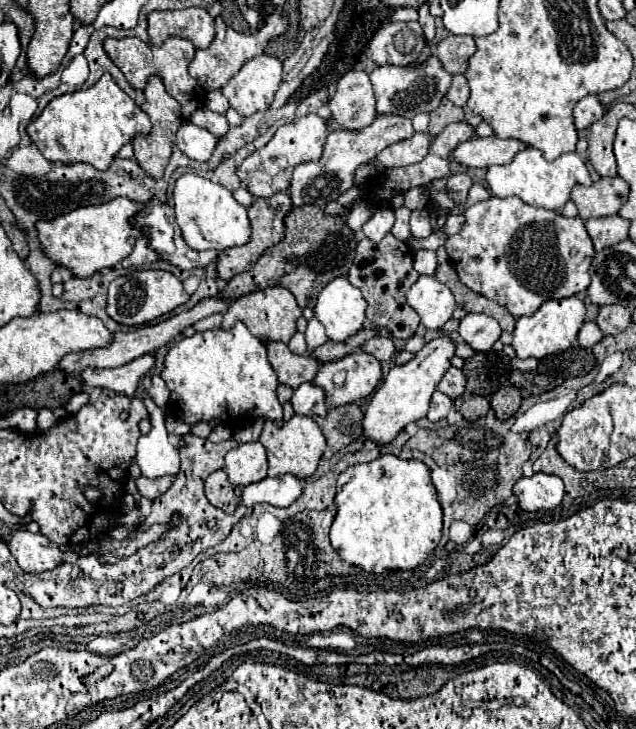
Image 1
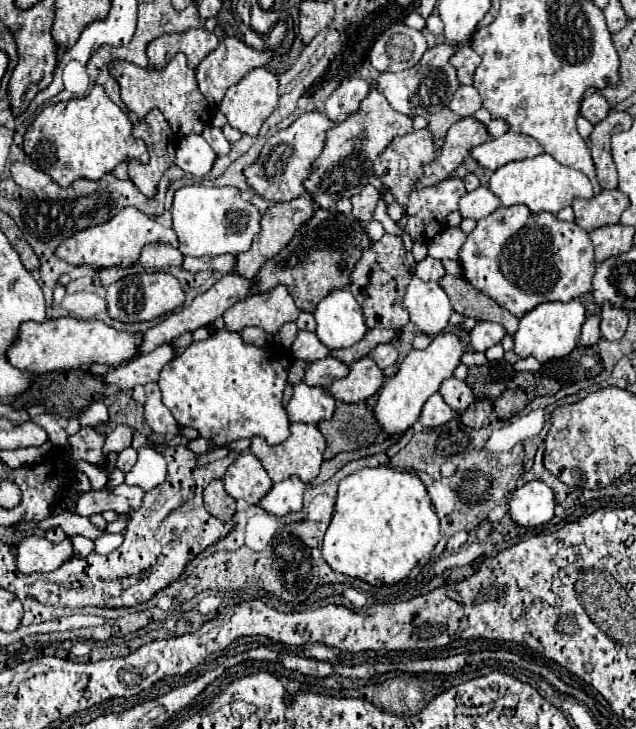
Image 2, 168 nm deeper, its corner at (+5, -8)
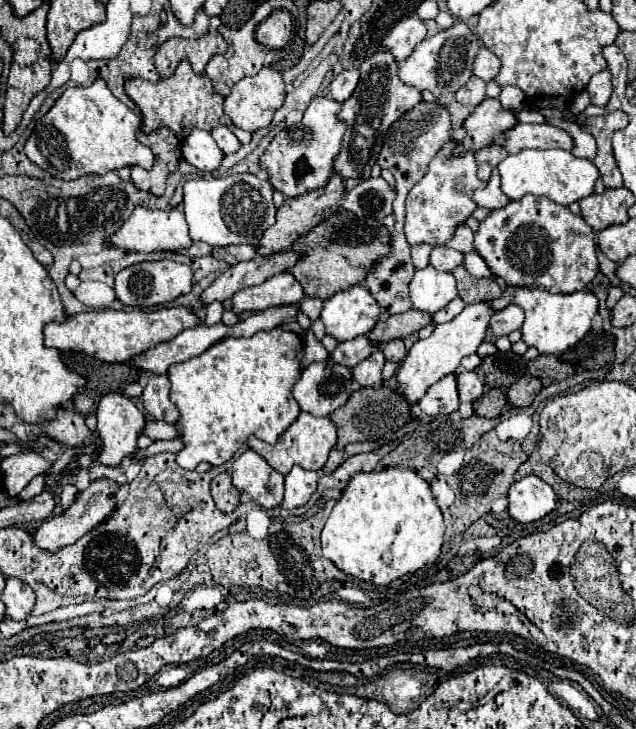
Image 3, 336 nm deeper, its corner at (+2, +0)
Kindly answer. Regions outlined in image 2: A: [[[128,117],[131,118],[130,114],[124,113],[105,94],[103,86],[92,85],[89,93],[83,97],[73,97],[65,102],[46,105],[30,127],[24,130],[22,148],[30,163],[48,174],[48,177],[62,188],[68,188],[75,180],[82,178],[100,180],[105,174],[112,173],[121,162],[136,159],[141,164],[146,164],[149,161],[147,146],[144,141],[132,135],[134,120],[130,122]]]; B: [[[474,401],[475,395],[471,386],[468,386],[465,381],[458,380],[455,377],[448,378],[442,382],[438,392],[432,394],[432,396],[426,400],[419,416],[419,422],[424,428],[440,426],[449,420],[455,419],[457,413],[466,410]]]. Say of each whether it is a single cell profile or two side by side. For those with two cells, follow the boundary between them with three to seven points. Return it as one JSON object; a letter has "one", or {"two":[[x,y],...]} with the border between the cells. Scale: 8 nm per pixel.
{"A":"one","B":{"two":[[438,391],[443,400],[456,413]]}}

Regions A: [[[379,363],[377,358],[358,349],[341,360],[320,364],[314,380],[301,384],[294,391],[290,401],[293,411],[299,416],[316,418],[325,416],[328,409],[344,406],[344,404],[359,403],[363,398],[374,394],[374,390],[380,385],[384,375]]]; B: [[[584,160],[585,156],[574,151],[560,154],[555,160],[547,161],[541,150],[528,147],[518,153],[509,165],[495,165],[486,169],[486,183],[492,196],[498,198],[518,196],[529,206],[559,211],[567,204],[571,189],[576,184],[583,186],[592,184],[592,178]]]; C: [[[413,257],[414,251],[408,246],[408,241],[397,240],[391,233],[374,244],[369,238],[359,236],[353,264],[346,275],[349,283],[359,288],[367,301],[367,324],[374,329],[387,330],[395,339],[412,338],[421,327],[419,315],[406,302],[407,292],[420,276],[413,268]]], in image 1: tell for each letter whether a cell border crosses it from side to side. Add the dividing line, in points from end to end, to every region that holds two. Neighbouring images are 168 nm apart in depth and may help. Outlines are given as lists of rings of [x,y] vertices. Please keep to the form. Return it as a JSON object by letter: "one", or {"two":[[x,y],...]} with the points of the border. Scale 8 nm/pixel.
{"A":{"two":[[309,382],[317,385],[322,390],[327,409]]},"B":"one","C":"one"}

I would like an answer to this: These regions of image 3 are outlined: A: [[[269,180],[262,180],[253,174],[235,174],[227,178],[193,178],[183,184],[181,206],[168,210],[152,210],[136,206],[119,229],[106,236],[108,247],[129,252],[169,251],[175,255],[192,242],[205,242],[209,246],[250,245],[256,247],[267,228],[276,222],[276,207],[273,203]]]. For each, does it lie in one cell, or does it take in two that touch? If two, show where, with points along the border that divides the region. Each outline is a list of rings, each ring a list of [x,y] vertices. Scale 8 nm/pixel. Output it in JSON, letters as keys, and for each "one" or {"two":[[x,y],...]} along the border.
{"A":{"two":[[181,206],[188,235],[192,241]]}}

